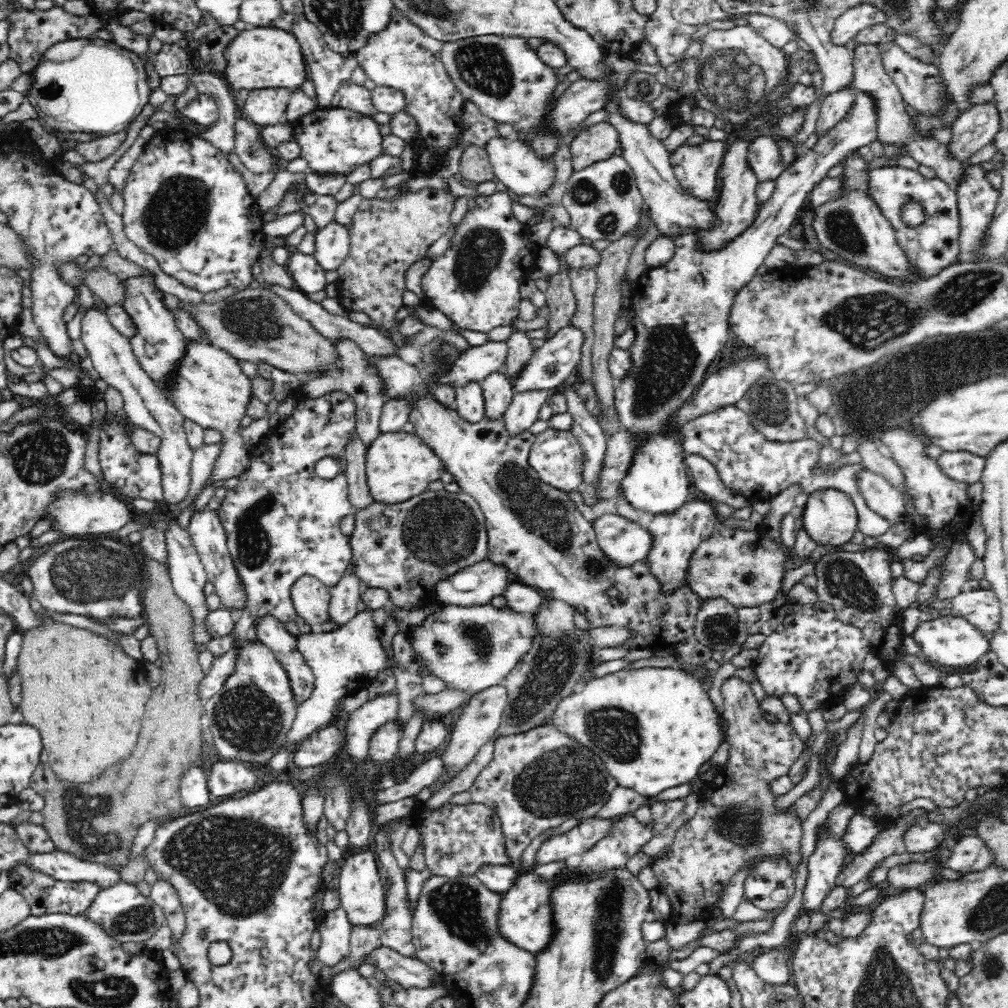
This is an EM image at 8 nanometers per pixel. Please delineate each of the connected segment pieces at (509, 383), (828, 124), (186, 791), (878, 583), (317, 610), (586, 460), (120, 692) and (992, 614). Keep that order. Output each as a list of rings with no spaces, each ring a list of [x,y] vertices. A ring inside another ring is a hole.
[[[497,368],[496,372],[492,370],[480,383],[485,396],[486,415],[504,414],[517,392],[512,378],[505,373],[504,368]]]
[[[852,90],[852,92],[840,92],[840,94],[828,96],[828,98],[822,102],[819,118],[817,119],[816,126],[814,126],[814,136],[818,136],[820,140],[826,137],[826,134],[828,134],[830,130],[836,128],[836,125],[840,123],[851,110],[855,94],[855,90]]]
[[[190,767],[182,777],[180,785],[183,806],[202,808],[210,804],[209,780],[206,772],[198,767]]]
[[[876,547],[870,549],[861,548],[856,552],[834,552],[829,553],[818,561],[816,566],[816,577],[818,578],[817,586],[814,588],[818,601],[827,602],[831,604],[833,610],[836,612],[839,622],[856,628],[864,639],[868,641],[870,652],[877,656],[881,664],[887,669],[893,670],[896,664],[904,662],[908,664],[914,671],[922,686],[939,686],[942,673],[936,664],[930,663],[921,654],[910,654],[904,648],[904,608],[895,600],[894,595],[894,576],[890,572],[892,560],[890,554],[883,551],[883,547]]]
[[[300,578],[292,590],[296,613],[306,623],[317,628],[330,620],[329,588],[316,578]]]
[[[572,388],[565,393],[570,414],[574,415],[573,433],[580,441],[583,450],[581,487],[582,502],[595,510],[601,498],[601,478],[605,467],[608,436],[603,431],[595,413],[578,400]]]
[[[46,610],[42,614],[35,614],[39,622],[30,629],[19,630],[23,638],[16,670],[23,697],[19,708],[26,724],[38,730],[54,772],[72,782],[86,782],[104,772],[106,764],[114,764],[134,750],[152,689],[143,677],[144,665],[132,658],[119,642],[94,634],[86,628],[58,622],[51,615]]]
[[[968,590],[960,592],[949,602],[954,616],[960,616],[970,620],[974,627],[986,633],[994,633],[997,630],[1001,614],[1001,604],[993,590]]]

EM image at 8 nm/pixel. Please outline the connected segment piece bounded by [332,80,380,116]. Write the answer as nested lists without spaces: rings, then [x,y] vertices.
[[[348,80],[342,86],[337,97],[332,101],[332,107],[352,109],[367,116],[380,113],[380,109],[374,104],[374,92],[354,84],[352,80]]]

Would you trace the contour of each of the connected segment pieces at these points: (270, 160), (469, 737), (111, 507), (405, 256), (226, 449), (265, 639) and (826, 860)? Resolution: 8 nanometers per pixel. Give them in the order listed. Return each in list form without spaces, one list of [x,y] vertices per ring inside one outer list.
[[[236,118],[233,151],[250,172],[262,174],[273,171],[276,158],[268,150],[261,126],[248,118]]]
[[[501,685],[490,686],[481,692],[474,693],[471,700],[460,714],[454,726],[448,746],[439,757],[444,762],[444,774],[428,786],[430,796],[435,795],[442,787],[451,783],[472,762],[479,750],[489,741],[499,728],[502,712],[507,704],[507,691]]]
[[[100,493],[97,495],[64,495],[50,510],[54,516],[55,527],[63,533],[63,537],[90,535],[112,535],[124,528],[128,522],[134,521],[136,514],[125,503],[111,495],[110,493]]]
[[[399,186],[400,192],[390,200],[384,198],[364,198],[360,209],[353,217],[349,226],[351,234],[351,249],[342,260],[342,264],[337,268],[338,280],[333,284],[336,286],[336,300],[342,308],[349,312],[362,312],[370,318],[372,326],[376,331],[386,334],[394,348],[402,348],[408,342],[414,342],[414,334],[404,334],[401,331],[401,321],[397,320],[398,310],[404,306],[402,294],[406,292],[406,272],[412,264],[418,260],[426,258],[426,252],[430,246],[446,234],[446,230],[451,226],[449,217],[453,210],[455,197],[446,193],[444,189],[425,187],[417,192],[410,192],[408,188]]]
[[[189,341],[188,354],[181,365],[179,376],[181,377],[177,378],[175,387],[167,396],[173,400],[185,418],[204,428],[214,428],[221,432],[221,448],[209,484],[240,476],[249,464],[249,453],[242,439],[242,418],[246,416],[248,404],[254,398],[252,381],[242,373],[240,359],[208,342]]]
[[[270,613],[257,615],[255,635],[256,642],[269,648],[278,662],[285,667],[298,702],[307,700],[314,688],[315,678],[312,669],[298,650],[296,637],[286,629],[286,624]]]
[[[824,840],[817,844],[808,863],[809,875],[803,890],[802,905],[811,911],[822,908],[828,894],[837,886],[836,876],[848,862],[848,851],[839,840]]]

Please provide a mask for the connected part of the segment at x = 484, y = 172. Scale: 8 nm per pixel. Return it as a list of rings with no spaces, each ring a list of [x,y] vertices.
[[[475,145],[466,149],[462,154],[459,172],[464,179],[470,180],[472,185],[488,182],[488,180],[495,181],[497,178],[488,160],[485,148],[478,148]]]

